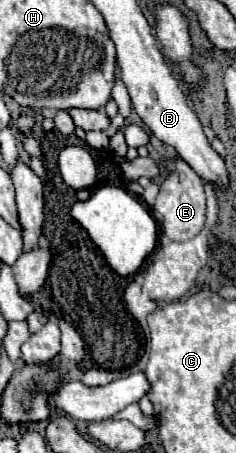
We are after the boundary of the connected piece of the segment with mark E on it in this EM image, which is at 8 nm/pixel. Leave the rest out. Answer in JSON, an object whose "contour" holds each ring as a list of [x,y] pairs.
{"contour":[[[164,160],[166,178],[160,184],[160,194],[154,204],[154,216],[160,222],[160,230],[170,240],[190,240],[194,238],[206,224],[206,194],[200,176],[182,160]]]}

